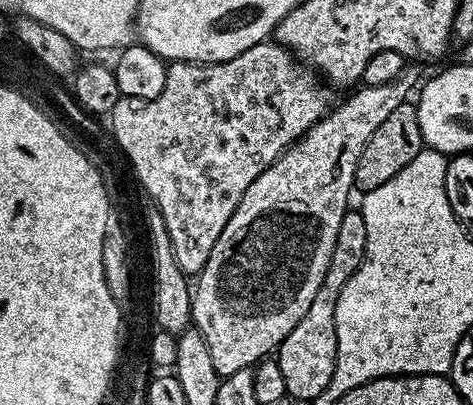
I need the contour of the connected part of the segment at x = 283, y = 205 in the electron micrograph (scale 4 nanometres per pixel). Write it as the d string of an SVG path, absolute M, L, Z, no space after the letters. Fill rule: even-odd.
M404 66L393 82L381 86L363 84L356 87L348 100L334 105L326 116L322 116L302 138L286 148L274 162L257 178L253 186L245 190L233 218L225 222L221 238L213 246L203 269L194 281L191 297L191 324L205 338L213 366L217 366L220 378L237 374L237 370L254 369L260 360L266 360L278 349L280 342L305 318L309 302L317 294L317 286L325 278L333 246L337 242L337 229L341 218L349 210L351 192L355 188L357 158L365 150L365 142L373 138L377 126L397 110L397 106L408 103L407 96L420 87L419 72Z

